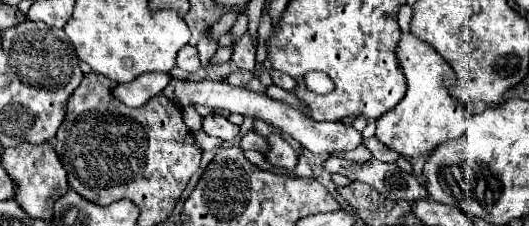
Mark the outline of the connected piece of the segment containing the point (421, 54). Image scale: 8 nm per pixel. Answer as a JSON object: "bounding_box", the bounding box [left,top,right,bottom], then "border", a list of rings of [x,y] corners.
{"bounding_box":[377,34,471,158],"border":[[[401,34],[397,58],[407,78],[407,94],[405,98],[391,108],[387,114],[377,118],[377,138],[389,146],[391,150],[399,152],[405,158],[415,158],[421,154],[431,154],[439,144],[459,138],[469,122],[471,112],[465,110],[455,98],[449,94],[449,84],[455,84],[453,68],[439,56],[431,46],[423,40],[415,38],[413,34]]]}

